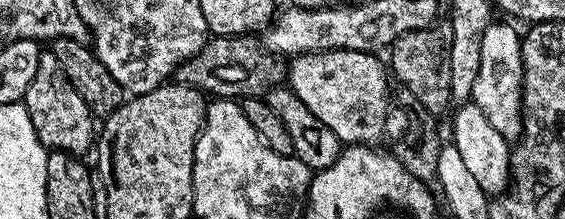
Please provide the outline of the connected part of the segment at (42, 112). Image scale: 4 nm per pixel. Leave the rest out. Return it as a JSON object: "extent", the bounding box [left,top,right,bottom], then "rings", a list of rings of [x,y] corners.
{"extent":[24,51,96,155],"rings":[[[52,51],[39,52],[38,62],[36,63],[36,75],[32,75],[32,83],[28,83],[24,104],[28,115],[32,119],[32,127],[40,139],[40,143],[45,145],[47,150],[75,155],[86,155],[89,149],[91,152],[92,146],[96,141],[95,114],[84,103],[84,99],[80,99],[76,87],[72,87],[72,83],[68,83],[68,75],[64,75],[64,67],[60,67],[60,63]]]}

